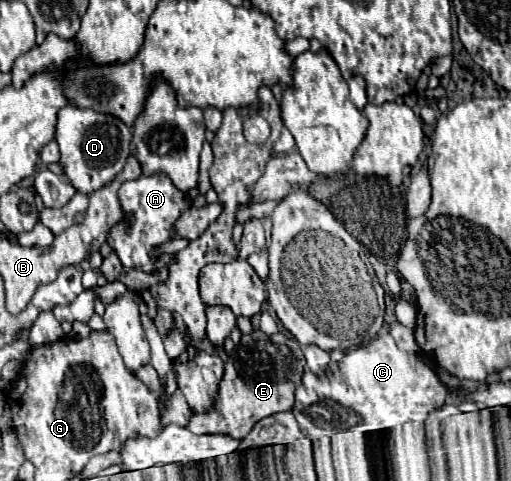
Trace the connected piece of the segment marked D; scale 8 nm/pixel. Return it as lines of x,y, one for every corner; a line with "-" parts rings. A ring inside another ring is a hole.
65,105
57,113
55,141
59,145
59,165
63,167
69,183
77,193
91,195
103,185
111,183
115,175
123,169
125,159
131,155
131,129
117,117
103,113
93,113
91,109
77,109

